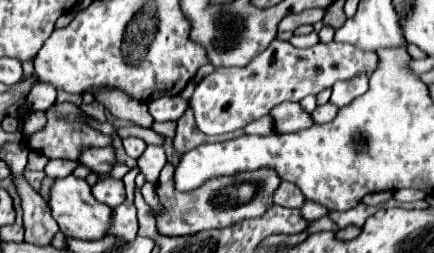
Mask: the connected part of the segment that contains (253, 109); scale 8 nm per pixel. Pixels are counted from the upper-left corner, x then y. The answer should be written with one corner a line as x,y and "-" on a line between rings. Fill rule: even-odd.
274,39
268,45
268,49
262,51
258,57
254,57
254,61
248,63
246,67
220,67
214,73
206,75
196,85
188,105
196,117
196,125
202,133
206,133
206,135
232,133
232,131
242,129
248,123
268,115
272,107
276,107
284,101
302,101
306,95
318,95
322,89
332,87
336,81
348,81
362,73
372,75
378,69
378,63
380,63
380,59
376,53
356,49
354,45
348,45
348,43
318,43
308,49
298,49
298,47
290,45
288,41

